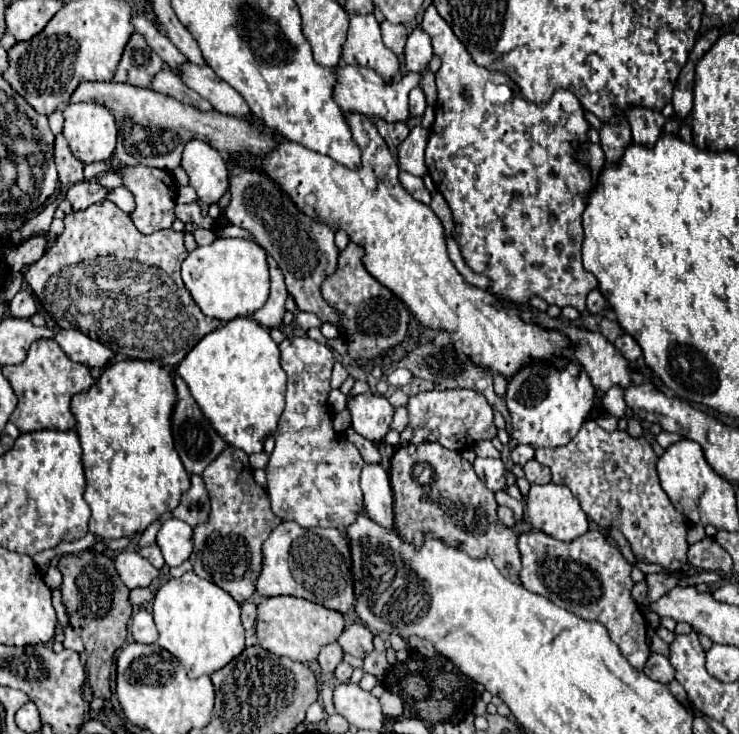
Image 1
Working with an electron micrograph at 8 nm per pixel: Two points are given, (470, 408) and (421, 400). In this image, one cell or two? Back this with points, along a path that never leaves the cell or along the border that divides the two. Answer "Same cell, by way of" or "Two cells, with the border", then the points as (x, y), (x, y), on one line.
Same cell, by way of (463, 411), (442, 411)

